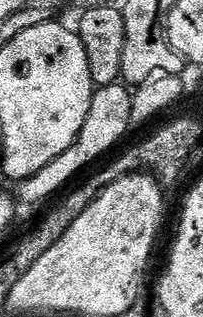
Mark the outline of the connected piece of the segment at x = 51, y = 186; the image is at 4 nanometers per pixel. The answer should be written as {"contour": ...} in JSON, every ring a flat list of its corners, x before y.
{"contour":[[121,82,113,83,107,87,97,88,92,97,92,105,88,109,88,117,84,121,84,129,80,129,76,141,68,149,64,149,64,153,60,153,60,157,56,157,56,161,44,165,44,169,40,169,40,173,21,180,21,182,17,184,19,195,17,195,17,198,19,200,22,198,26,203,42,203,45,199,50,198,50,200,53,200,59,192,69,188,71,184,83,174,81,171,84,170,85,167,91,166,90,168,93,168,99,161,105,160,107,156,111,154,109,151,112,150,129,131,132,131,133,100,134,96,131,88,123,85]]}

